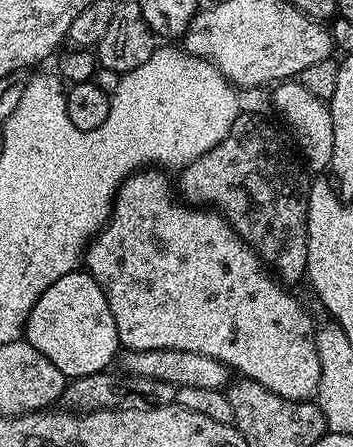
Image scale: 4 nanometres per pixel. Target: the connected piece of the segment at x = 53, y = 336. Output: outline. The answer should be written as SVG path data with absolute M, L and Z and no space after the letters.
M83 269L65 273L65 277L53 281L53 285L37 297L37 305L33 305L27 315L25 341L33 345L37 353L45 353L68 380L108 370L114 359L116 362L121 347L113 313L109 313L109 301L105 301L101 285Z

